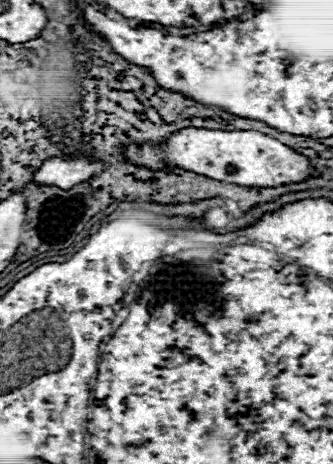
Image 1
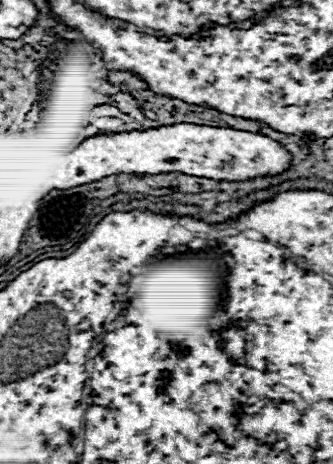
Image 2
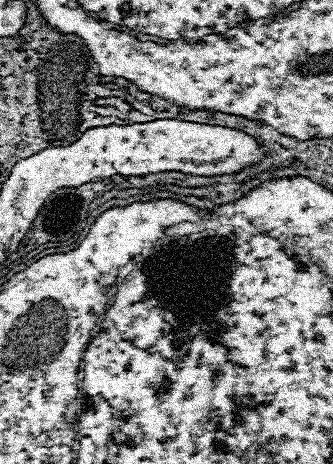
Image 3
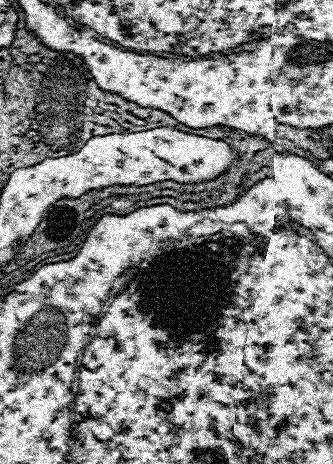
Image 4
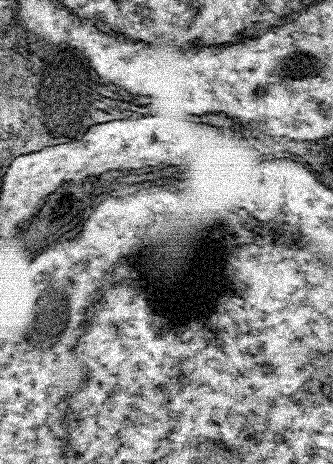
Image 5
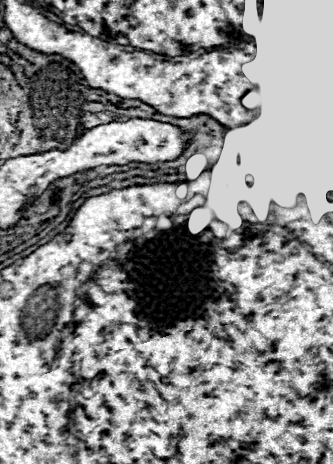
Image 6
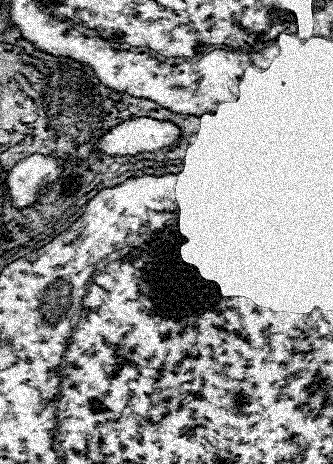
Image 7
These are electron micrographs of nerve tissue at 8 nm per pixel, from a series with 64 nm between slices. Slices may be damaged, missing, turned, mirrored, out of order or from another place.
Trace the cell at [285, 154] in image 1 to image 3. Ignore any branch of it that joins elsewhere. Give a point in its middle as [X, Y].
[159, 147]

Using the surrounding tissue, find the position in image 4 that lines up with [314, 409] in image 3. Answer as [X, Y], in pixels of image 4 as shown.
[315, 396]

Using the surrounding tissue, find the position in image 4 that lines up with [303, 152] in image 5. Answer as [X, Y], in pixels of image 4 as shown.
[304, 139]

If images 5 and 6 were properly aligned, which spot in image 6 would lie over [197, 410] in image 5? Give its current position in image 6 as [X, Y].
[209, 407]

